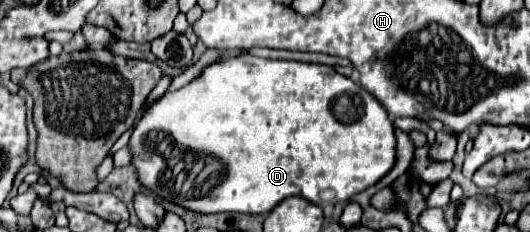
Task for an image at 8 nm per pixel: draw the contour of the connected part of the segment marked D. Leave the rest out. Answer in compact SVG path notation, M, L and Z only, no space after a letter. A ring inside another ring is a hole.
M246 53L246 55L238 55L238 57L230 57L230 59L224 59L224 61L216 61L216 63L212 63L212 65L208 65L208 67L206 67L206 69L204 69L204 71L202 71L202 73L200 73L200 75L198 75L198 77L194 77L194 79L192 79L192 81L190 81L190 83L188 83L188 85L184 85L184 87L180 87L180 89L176 89L176 91L166 91L166 93L164 93L164 95L162 95L162 97L160 97L160 99L156 99L156 101L154 101L154 103L152 103L152 105L148 105L148 107L146 107L146 109L144 109L144 115L142 115L142 117L140 117L140 119L138 119L138 123L136 123L136 127L134 127L134 131L132 131L132 135L130 135L130 141L128 141L128 149L130 149L130 155L132 155L132 165L134 165L134 169L136 169L136 179L138 179L138 183L140 183L140 185L142 185L142 187L144 187L144 189L148 189L148 191L150 191L150 193L152 193L152 195L158 195L158 197L162 197L162 199L168 199L168 201L172 201L172 203L176 203L176 205L180 205L180 207L184 207L184 209L190 209L190 211L194 211L194 213L202 213L202 215L212 215L212 213L254 213L254 215L262 215L262 213L270 213L270 211L272 211L272 209L274 209L274 207L276 207L276 205L278 205L278 203L280 203L280 201L284 201L284 199L286 199L286 197L292 197L292 195L298 195L298 197L304 197L304 199L306 199L306 201L310 201L310 203L314 203L314 205L320 205L320 207L326 207L326 205L336 205L336 203L338 203L338 201L348 201L348 199L350 199L350 197L352 197L352 195L356 195L356 193L360 193L360 191L364 191L364 189L368 189L368 187L370 187L370 185L374 185L374 183L378 183L378 181L380 181L380 177L384 177L384 175L386 175L386 173L388 173L388 171L390 171L390 169L392 169L392 165L394 165L394 159L396 159L396 137L394 137L394 125L392 125L392 121L390 121L390 119L388 119L388 113L386 113L386 111L384 111L384 107L382 107L382 105L380 105L380 103L378 103L378 101L376 101L376 97L372 97L372 95L370 95L370 93L368 93L368 91L366 91L366 89L364 89L364 87L360 87L360 85L356 85L356 83L354 83L354 81L352 81L352 79L350 79L350 77L344 77L344 75L340 75L340 73L336 73L336 71L334 71L334 67L328 67L328 65L314 65L314 63L298 63L298 61L272 61L272 59L262 59L262 57L254 57L254 55L248 55L248 53ZM172 151L174 151L174 153L178 153L178 155L180 155L180 157L178 157L178 159L174 159L174 157L172 157ZM200 157L202 157L202 159L208 159L208 157L216 157L216 159L218 159L218 161L220 161L220 163L222 163L222 165L224 165L224 169L200 169Z

